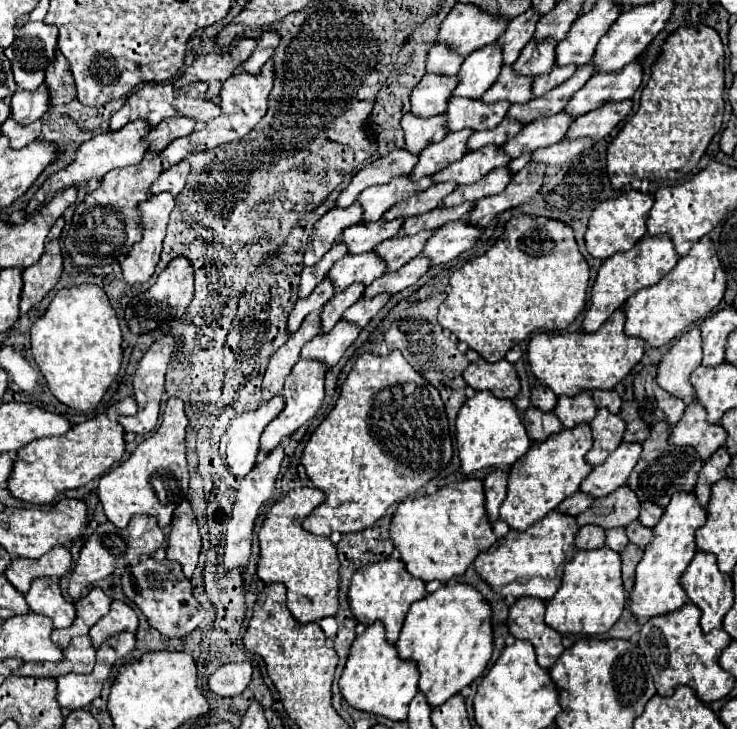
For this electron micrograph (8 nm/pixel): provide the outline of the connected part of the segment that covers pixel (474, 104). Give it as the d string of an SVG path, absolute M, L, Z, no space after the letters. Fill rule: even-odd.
M451 98L449 106L445 110L445 128L449 132L457 132L463 128L469 130L489 130L501 124L509 110L509 102L497 102L497 104L483 104L481 100L471 98Z

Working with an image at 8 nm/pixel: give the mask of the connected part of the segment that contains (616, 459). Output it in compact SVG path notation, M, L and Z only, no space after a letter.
M623 442L613 454L609 454L609 458L603 464L593 468L593 472L581 482L581 490L597 498L611 494L613 490L617 490L627 482L639 456L641 444Z

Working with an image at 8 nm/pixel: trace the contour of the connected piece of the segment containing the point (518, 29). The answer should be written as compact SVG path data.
M527 10L525 14L519 14L517 18L507 22L505 34L501 34L501 38L497 40L497 46L501 46L501 52L503 52L505 66L511 66L517 60L523 46L533 38L537 20L539 20L539 14L535 14L533 10Z

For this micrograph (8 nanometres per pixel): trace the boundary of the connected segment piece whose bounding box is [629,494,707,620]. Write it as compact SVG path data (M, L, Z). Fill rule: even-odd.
M673 494L661 520L653 528L653 540L645 546L645 554L637 564L635 588L631 592L631 612L641 618L653 618L681 608L687 602L685 588L681 586L683 570L689 566L697 552L695 530L707 522L707 510L697 502L695 494Z

